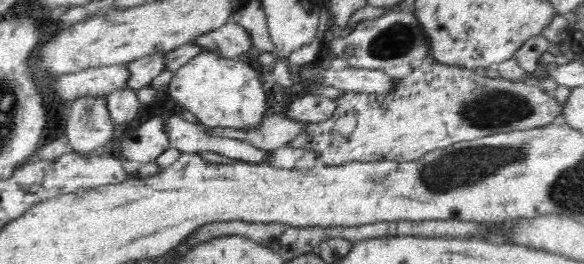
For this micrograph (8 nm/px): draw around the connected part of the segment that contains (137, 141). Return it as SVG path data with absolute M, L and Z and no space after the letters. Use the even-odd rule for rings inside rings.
M162 115L144 121L138 128L124 135L122 141L123 159L150 163L169 148L169 137L163 129Z

